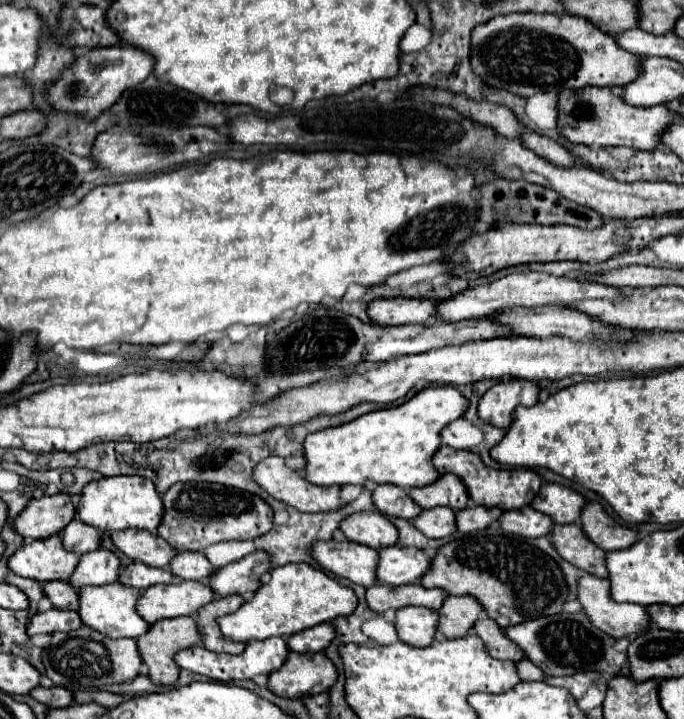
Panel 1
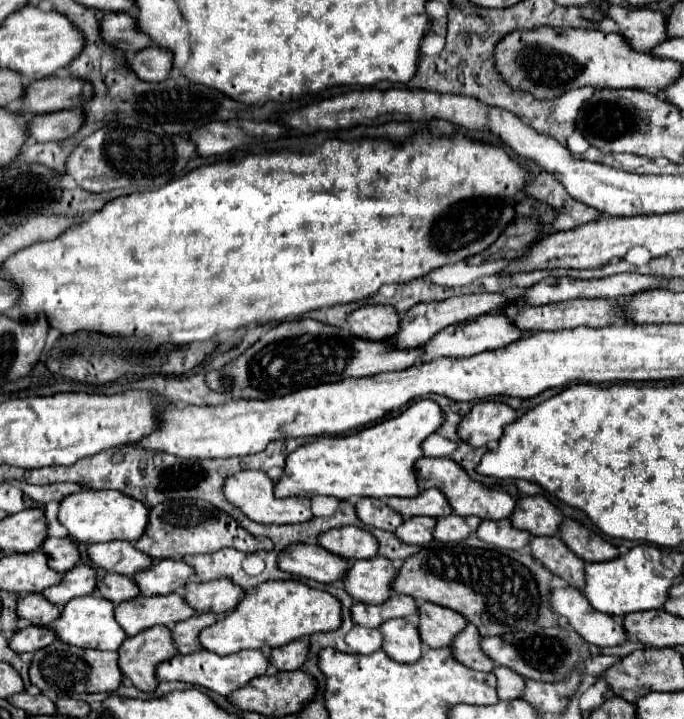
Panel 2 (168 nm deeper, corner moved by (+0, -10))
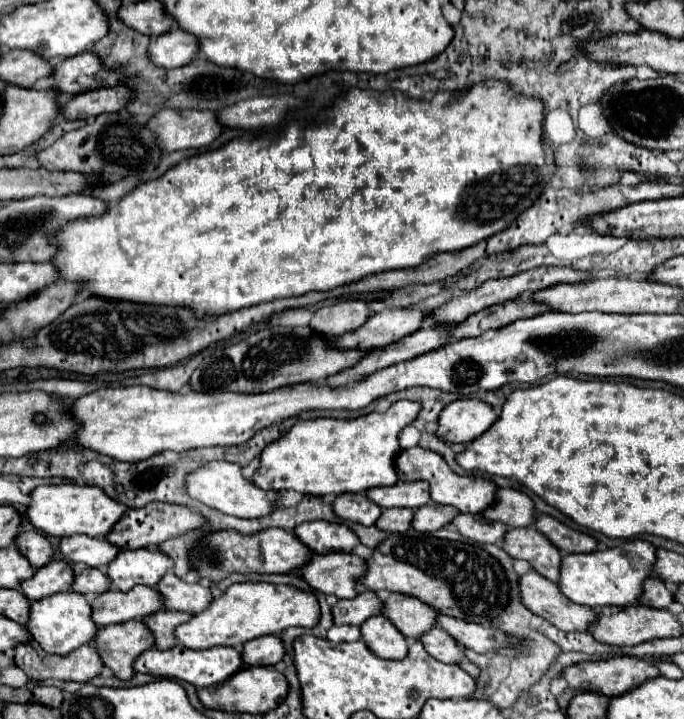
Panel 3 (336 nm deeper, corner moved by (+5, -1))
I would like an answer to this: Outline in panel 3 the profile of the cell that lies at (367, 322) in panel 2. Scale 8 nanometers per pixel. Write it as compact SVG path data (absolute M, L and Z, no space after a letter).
M347 298L333 306L319 308L311 320L311 328L319 330L327 336L341 336L341 334L357 330L367 320L369 320L367 302Z

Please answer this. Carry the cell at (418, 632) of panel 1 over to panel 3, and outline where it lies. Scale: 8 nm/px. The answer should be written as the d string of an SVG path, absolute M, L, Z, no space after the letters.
M383 614L365 620L361 624L361 634L369 650L385 660L403 660L409 652L407 638Z

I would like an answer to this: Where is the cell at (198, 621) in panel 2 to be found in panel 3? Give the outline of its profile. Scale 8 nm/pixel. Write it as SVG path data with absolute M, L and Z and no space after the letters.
M161 610L157 614L151 614L145 618L147 626L153 630L155 640L157 640L157 648L159 650L167 650L171 646L175 646L177 638L175 638L175 628L187 620L191 620L193 616L187 612L179 612L179 610Z

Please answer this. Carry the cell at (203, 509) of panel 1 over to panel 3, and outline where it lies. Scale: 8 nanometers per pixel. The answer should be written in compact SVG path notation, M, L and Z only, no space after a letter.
M151 502L151 504L143 506L143 508L131 508L129 514L123 516L123 522L119 522L115 526L115 530L111 530L107 540L119 544L121 548L129 548L129 550L147 548L147 546L159 546L169 538L179 538L179 536L183 536L187 532L203 528L205 522L207 522L207 518L203 514L193 512L187 506L167 504L167 502Z

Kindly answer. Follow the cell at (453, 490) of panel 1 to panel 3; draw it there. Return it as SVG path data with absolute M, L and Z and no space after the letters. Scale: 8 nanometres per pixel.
M399 482L387 488L371 488L367 496L381 508L405 507L415 510L431 502L427 482Z

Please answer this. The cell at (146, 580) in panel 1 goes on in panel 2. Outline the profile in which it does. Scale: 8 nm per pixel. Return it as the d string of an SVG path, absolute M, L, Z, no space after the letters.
M106 573L106 575L98 581L96 591L98 591L104 599L112 601L114 605L118 605L120 601L128 601L128 599L140 595L138 585L132 583L130 577L126 577L126 575L114 575L114 573Z

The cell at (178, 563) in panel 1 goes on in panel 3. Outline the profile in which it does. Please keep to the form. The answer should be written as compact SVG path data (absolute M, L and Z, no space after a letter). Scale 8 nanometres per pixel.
M157 548L121 550L115 562L107 568L107 574L117 590L131 590L137 584L157 586L159 580L175 568L175 562Z

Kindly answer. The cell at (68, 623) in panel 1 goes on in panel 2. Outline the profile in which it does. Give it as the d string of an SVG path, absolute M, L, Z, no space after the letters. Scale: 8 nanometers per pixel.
M26 627L14 633L14 637L8 641L8 647L12 647L12 651L16 653L24 653L24 651L38 651L42 647L48 647L52 641L56 639L56 635L48 629L48 627Z

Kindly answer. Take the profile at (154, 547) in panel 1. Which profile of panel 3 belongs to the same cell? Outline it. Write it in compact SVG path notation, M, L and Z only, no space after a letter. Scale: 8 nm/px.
M71 536L61 540L61 554L67 562L81 562L93 568L109 566L119 552L121 546L107 542L107 538L99 540L87 536Z

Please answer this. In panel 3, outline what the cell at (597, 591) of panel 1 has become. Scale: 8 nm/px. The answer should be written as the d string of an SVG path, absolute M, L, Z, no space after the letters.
M537 572L521 576L521 600L533 612L565 632L585 632L597 622L597 612L587 606L567 602L559 586Z

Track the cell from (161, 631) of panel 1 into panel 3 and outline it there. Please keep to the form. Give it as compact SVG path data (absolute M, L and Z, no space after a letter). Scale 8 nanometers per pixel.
M129 620L101 628L95 644L105 666L111 668L117 678L129 680L135 672L135 658L155 646L155 636L143 620Z

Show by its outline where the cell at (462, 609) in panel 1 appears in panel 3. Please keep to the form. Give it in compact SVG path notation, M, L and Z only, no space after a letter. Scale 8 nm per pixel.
M391 594L385 600L383 614L407 636L421 638L425 632L435 628L437 610L423 604L419 598L411 598L407 594Z

